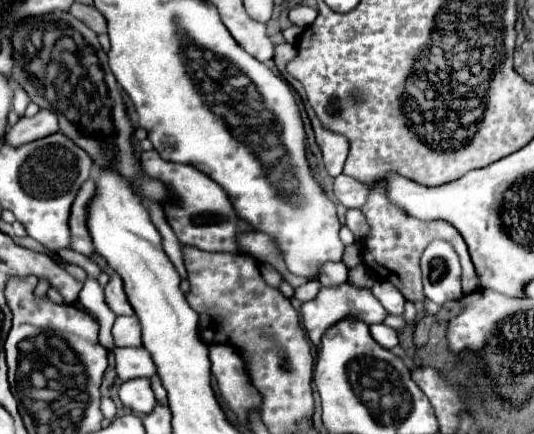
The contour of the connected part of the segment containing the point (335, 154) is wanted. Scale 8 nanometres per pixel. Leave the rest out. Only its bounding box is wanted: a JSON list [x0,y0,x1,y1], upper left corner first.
[308,106,350,178]

